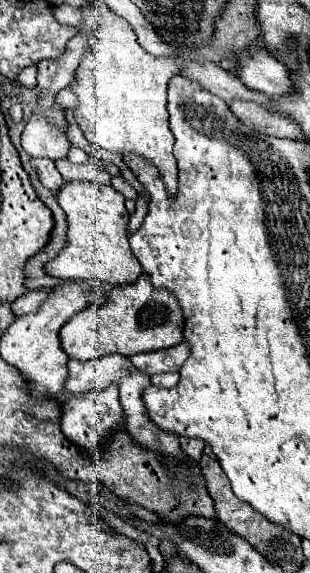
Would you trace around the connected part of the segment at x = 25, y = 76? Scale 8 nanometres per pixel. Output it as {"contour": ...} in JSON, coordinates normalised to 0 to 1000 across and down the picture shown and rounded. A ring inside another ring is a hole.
{"contour":[[[90,115],[90,119],[77,119],[77,122],[65,126],[65,133],[58,133],[58,143],[97,154],[103,147],[116,147],[116,126],[123,126],[116,115]]]}

